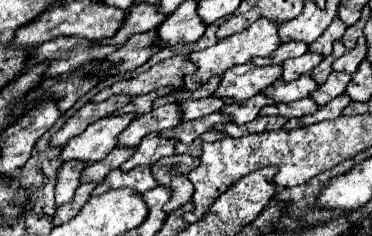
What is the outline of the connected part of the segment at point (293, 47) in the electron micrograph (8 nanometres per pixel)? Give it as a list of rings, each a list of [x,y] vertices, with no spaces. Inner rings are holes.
[[[287,42],[287,44],[281,44],[269,58],[253,58],[251,62],[257,64],[257,66],[269,66],[269,64],[283,64],[285,60],[289,58],[297,58],[301,54],[307,52],[307,44],[301,44],[301,42]]]

